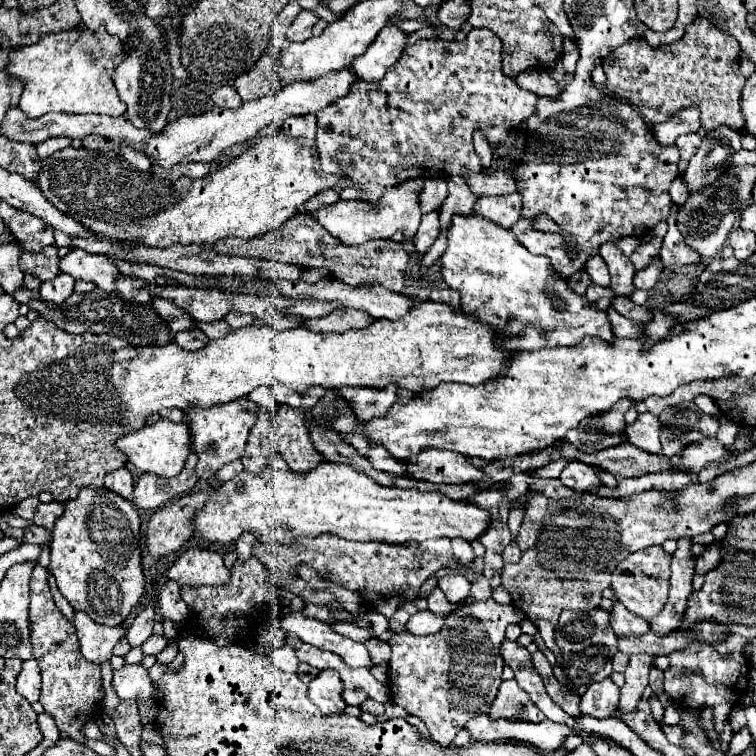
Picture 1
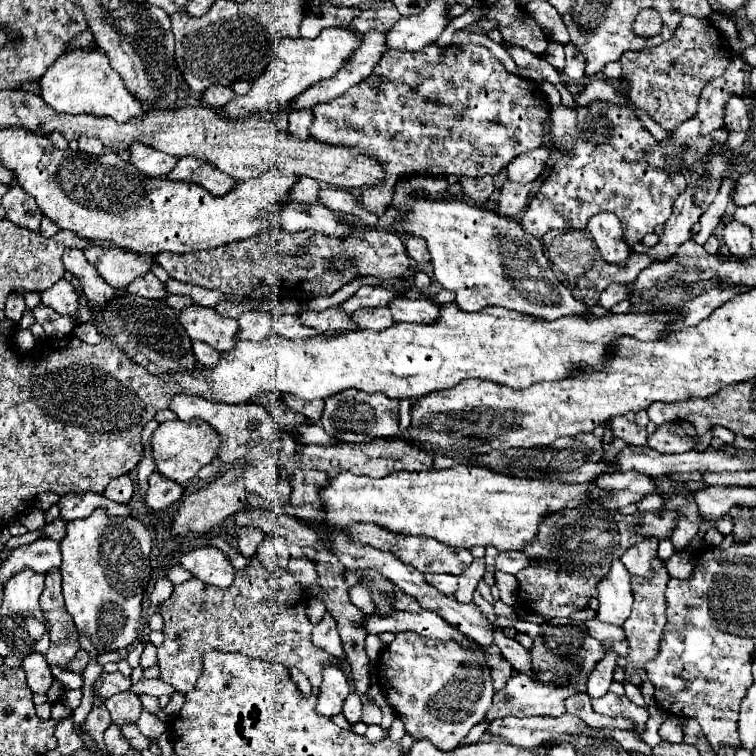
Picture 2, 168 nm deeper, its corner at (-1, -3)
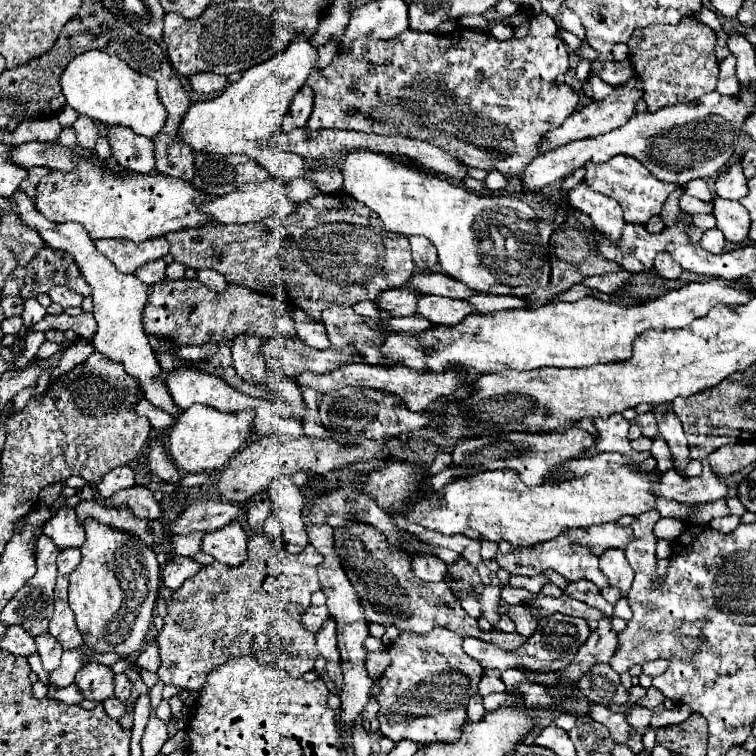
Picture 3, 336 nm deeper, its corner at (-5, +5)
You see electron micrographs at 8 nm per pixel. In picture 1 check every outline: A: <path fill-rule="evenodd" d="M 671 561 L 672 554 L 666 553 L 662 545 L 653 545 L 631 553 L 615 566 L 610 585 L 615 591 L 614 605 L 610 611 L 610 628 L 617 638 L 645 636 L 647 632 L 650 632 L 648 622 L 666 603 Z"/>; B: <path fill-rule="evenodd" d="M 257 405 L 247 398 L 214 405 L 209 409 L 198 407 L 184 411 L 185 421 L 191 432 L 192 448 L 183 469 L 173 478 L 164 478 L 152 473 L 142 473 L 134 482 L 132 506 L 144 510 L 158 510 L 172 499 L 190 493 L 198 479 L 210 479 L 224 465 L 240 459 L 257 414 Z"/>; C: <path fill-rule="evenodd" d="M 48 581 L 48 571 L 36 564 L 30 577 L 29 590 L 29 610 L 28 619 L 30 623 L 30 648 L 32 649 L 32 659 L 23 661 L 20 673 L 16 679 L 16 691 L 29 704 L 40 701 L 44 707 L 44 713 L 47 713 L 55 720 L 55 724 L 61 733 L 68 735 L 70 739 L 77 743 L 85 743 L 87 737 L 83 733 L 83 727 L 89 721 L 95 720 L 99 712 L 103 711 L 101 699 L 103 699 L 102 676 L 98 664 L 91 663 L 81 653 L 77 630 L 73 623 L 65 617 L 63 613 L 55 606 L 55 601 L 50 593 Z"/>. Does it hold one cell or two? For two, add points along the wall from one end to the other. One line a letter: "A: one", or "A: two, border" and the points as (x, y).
A: two, border (615, 598), (628, 610), (639, 615), (647, 622)
B: two, border (191, 448), (196, 452), (197, 456), (195, 474), (198, 478)
C: two, border (31, 659), (37, 663), (41, 678), (39, 700)

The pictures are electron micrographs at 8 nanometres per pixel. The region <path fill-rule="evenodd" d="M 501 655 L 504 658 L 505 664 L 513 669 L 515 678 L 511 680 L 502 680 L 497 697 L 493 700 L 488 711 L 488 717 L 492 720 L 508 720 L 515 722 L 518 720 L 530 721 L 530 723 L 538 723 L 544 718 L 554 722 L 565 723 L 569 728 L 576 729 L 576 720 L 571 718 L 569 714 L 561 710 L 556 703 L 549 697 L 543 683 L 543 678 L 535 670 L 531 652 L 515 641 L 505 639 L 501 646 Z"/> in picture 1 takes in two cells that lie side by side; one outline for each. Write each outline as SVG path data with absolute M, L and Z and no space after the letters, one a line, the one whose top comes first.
M505 639L501 646L501 655L505 664L513 669L516 681L519 686L531 697L532 701L538 705L544 718L554 722L565 723L569 728L576 729L576 720L569 714L561 710L556 703L549 697L543 683L543 678L535 670L531 652L515 641Z
M516 679L502 680L497 697L493 700L488 711L492 720L518 720L538 723L544 720L544 713L531 697L521 688Z

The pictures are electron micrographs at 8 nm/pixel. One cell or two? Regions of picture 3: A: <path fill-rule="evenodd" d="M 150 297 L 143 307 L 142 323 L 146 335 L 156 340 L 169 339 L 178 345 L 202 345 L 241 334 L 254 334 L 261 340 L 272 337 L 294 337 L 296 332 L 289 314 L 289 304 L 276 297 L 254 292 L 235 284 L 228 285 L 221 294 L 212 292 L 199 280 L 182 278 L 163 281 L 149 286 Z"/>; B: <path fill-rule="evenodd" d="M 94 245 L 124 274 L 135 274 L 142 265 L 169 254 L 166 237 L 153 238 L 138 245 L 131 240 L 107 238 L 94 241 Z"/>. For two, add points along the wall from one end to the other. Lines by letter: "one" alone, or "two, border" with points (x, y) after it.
A: one
B: one

